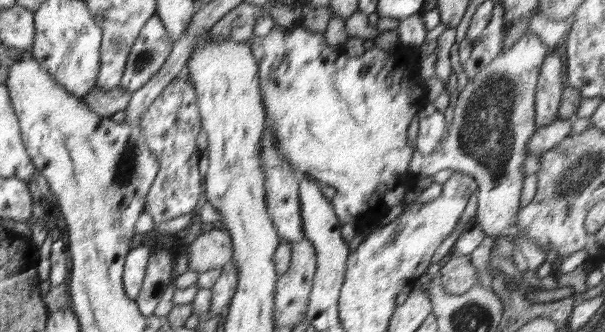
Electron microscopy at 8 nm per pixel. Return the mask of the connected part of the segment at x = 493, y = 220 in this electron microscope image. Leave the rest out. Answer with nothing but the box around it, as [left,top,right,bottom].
[409,30,550,274]

